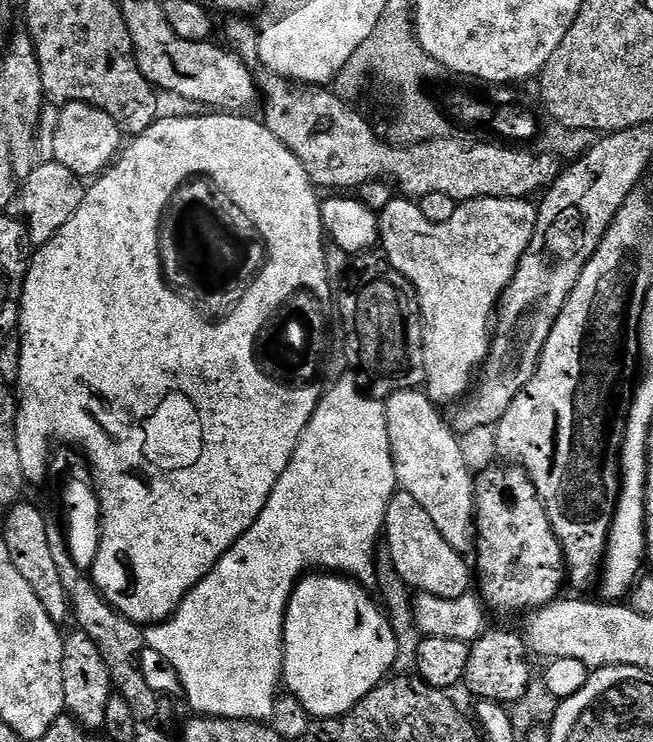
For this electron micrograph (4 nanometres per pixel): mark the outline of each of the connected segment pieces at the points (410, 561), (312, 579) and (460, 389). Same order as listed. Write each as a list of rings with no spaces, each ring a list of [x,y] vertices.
[[[397,491],[393,496],[388,513],[384,519],[384,532],[386,533],[386,547],[393,555],[394,566],[397,567],[398,574],[402,576],[408,587],[417,593],[429,592],[438,598],[447,600],[457,600],[463,596],[469,595],[468,572],[470,576],[470,564],[468,564],[461,553],[456,552],[447,542],[446,538],[435,528],[434,522],[431,521],[430,515],[414,500],[408,493]]]
[[[308,574],[297,584],[284,615],[282,684],[313,718],[344,716],[393,671],[398,642],[385,609],[368,597],[369,589],[343,574]]]
[[[394,198],[378,214],[379,243],[388,263],[404,275],[416,292],[420,303],[420,319],[424,322],[424,361],[426,391],[433,404],[451,405],[469,395],[482,365],[488,358],[490,329],[500,296],[514,278],[522,254],[530,246],[536,225],[537,205],[531,199],[478,198],[457,203],[454,218],[447,222],[430,222],[422,214],[419,203],[408,198]]]

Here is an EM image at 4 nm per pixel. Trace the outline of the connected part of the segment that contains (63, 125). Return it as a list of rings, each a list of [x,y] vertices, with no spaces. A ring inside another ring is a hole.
[[[66,104],[59,112],[56,129],[52,132],[51,159],[81,178],[101,175],[117,159],[122,148],[122,133],[114,118],[89,104]]]

